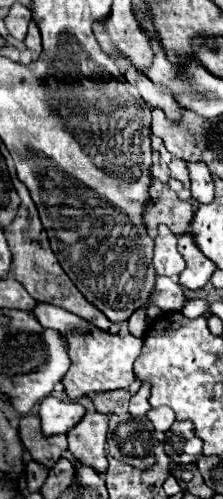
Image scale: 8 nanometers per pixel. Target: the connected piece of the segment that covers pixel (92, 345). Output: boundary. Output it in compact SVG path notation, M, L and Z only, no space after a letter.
M39 304L33 310L35 318L45 326L45 328L55 328L61 334L67 336L69 340L69 356L71 356L71 368L63 376L63 386L71 398L81 398L85 394L93 392L109 392L109 390L119 390L119 388L129 388L131 382L135 380L133 374L133 362L141 354L143 340L133 336L133 334L109 334L103 332L101 328L95 328L87 320L51 306L51 304Z

